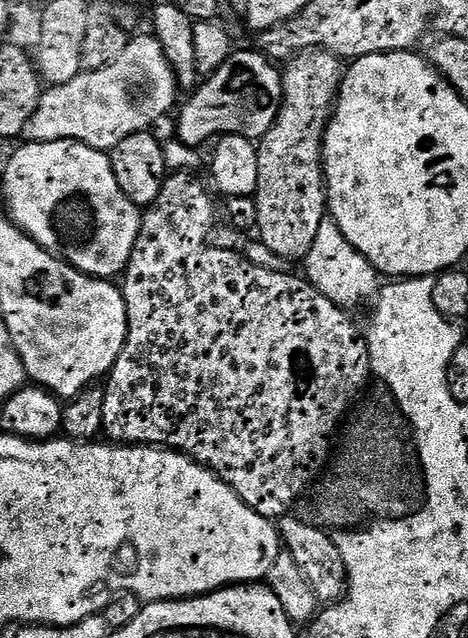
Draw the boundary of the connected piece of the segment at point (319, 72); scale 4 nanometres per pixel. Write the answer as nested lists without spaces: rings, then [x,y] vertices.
[[[326,49],[300,52],[282,68],[284,102],[270,130],[256,144],[258,154],[257,204],[258,240],[282,258],[303,261],[314,246],[318,226],[326,219],[328,190],[324,187],[324,132],[340,95],[346,68]]]

